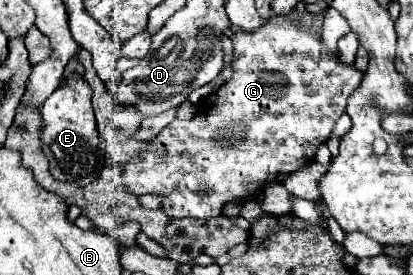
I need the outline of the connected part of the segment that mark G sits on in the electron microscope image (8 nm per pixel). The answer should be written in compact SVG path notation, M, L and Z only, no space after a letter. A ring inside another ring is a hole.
M290 20L282 22L282 24L266 24L266 26L260 26L256 34L244 34L244 32L236 32L232 36L232 42L234 42L234 58L232 58L232 78L228 78L214 94L210 94L206 100L200 102L198 106L198 112L191 120L172 120L170 124L166 124L162 128L162 132L150 140L148 148L144 152L140 152L138 156L134 156L124 168L122 168L122 186L126 192L134 194L134 196L142 196L142 194L158 194L162 196L162 210L166 216L170 218L196 218L196 220L208 220L208 218L216 218L222 214L222 208L228 204L228 202L236 202L236 204L244 204L244 202L252 202L256 200L256 192L262 190L262 188L268 188L272 184L284 184L286 176L290 176L292 172L300 170L302 166L310 164L316 156L316 150L318 146L330 136L332 128L334 128L334 122L340 118L340 114L344 114L346 110L346 100L348 96L358 88L358 84L362 82L362 72L356 70L354 66L346 66L346 64L340 64L338 58L332 58L332 54L328 54L324 50L324 44L322 44L322 38L312 30L312 28L304 28L304 26L296 26L292 24ZM234 126L236 126L236 142L220 142L220 134L222 130L228 130L228 132L234 132Z

